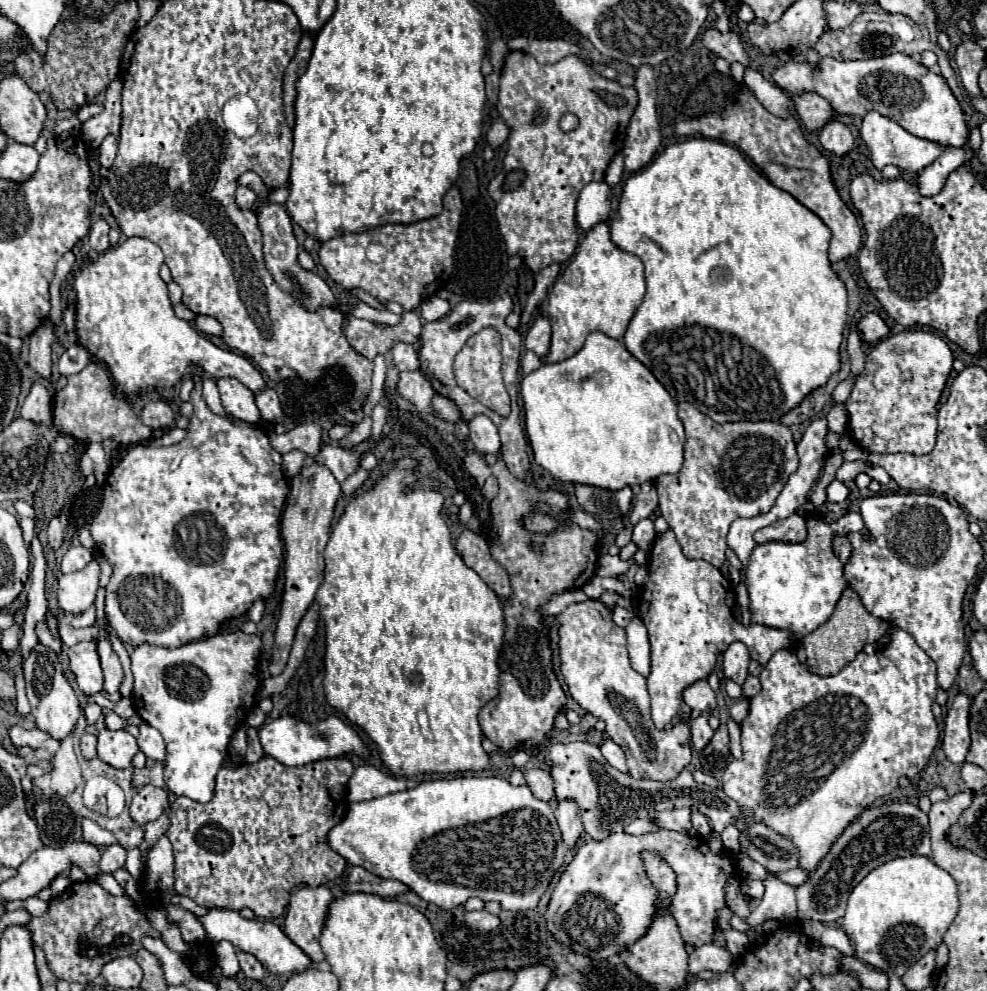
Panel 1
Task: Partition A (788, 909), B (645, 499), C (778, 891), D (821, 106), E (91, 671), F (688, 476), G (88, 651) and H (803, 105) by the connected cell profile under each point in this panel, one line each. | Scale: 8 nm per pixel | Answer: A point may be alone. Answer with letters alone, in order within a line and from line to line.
A C
B
D H
E G
F

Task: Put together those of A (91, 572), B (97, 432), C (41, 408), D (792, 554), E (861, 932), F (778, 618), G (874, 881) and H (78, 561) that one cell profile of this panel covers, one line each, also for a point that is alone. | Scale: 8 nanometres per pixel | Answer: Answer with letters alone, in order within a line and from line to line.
A
B
C
D F
E G
H

